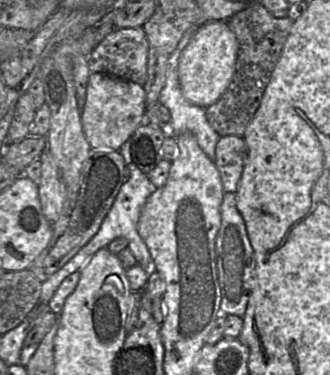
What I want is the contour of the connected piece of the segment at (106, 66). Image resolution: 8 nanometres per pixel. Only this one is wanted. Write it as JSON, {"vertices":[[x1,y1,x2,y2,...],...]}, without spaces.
{"vertices":[[142,27,115,29,88,56,91,73,105,73,143,87,147,80,148,41]]}

